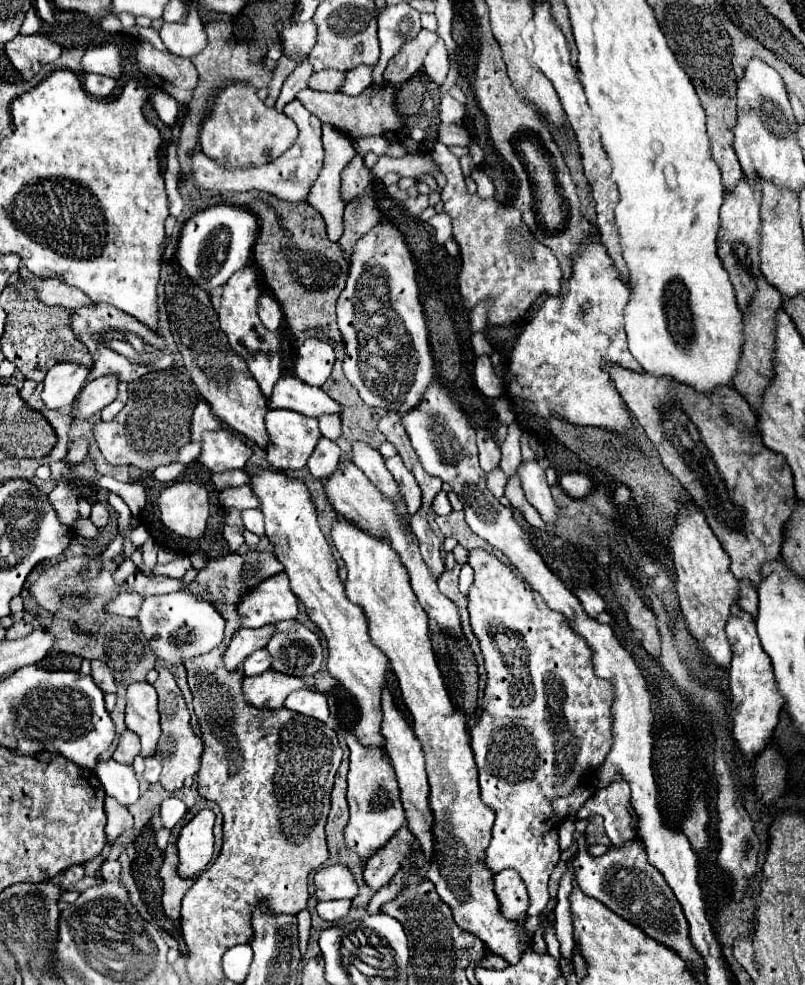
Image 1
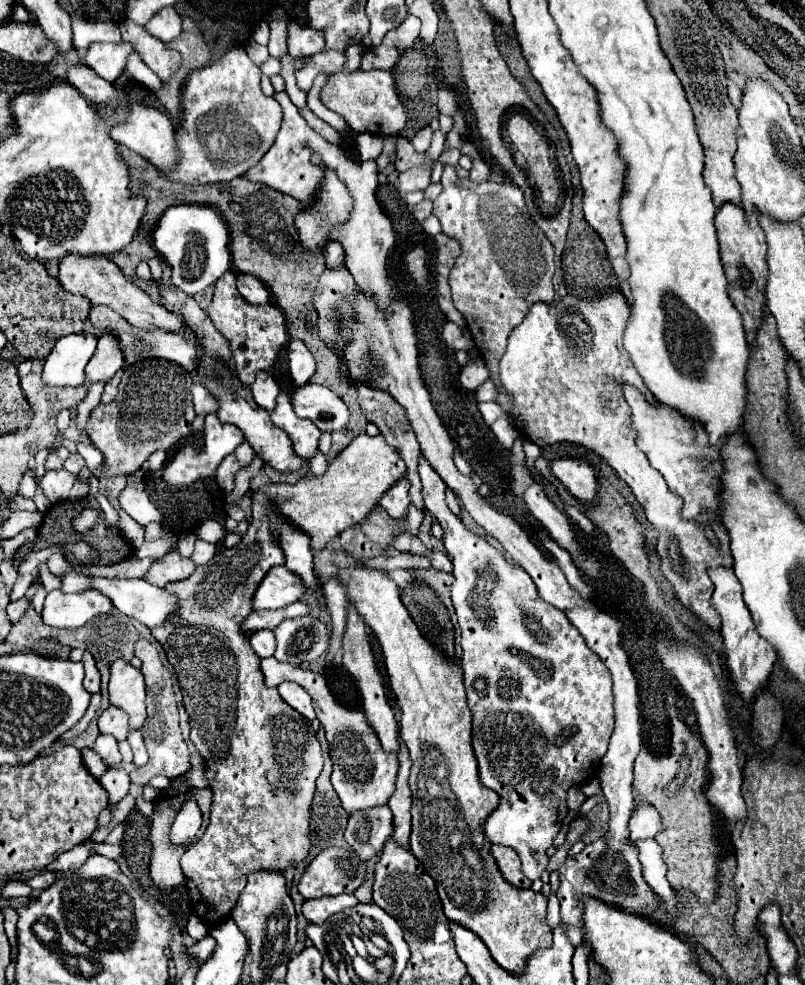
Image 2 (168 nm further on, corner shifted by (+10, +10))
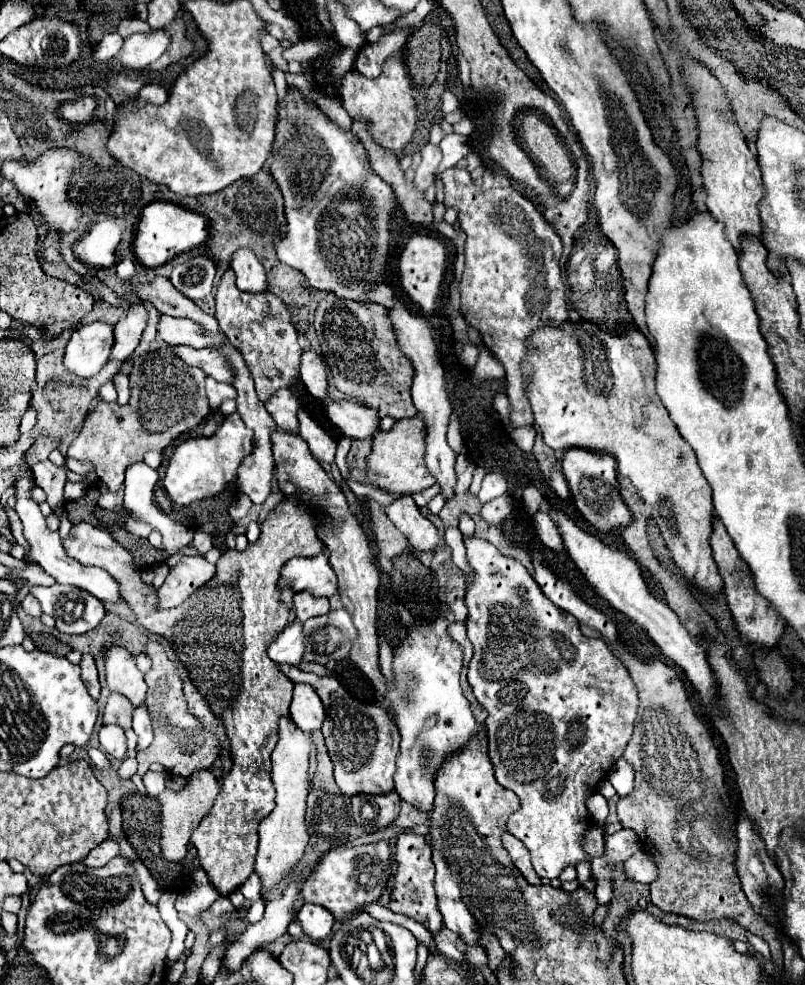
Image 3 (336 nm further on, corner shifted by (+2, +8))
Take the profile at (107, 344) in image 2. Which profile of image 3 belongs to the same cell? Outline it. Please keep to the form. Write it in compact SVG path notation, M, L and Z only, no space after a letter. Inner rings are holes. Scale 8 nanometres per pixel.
M131 304L115 324L115 346L111 360L125 360L141 342L147 326L147 310L143 304Z

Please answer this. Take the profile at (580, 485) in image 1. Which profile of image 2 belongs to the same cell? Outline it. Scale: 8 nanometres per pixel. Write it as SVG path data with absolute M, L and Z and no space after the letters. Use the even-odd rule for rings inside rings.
M559 458L551 462L553 474L569 488L569 492L585 502L593 502L597 496L595 470L585 460Z

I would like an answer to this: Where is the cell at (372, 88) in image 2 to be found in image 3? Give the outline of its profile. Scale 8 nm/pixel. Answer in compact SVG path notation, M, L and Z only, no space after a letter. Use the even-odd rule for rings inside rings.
M397 52L391 58L387 58L387 62L383 64L381 76L377 76L375 80L369 80L357 74L355 70L347 72L341 82L341 102L343 102L343 108L353 118L371 122L373 136L383 148L401 152L415 132L417 116L415 116L415 102L413 102L413 86L411 86L407 68L403 64L403 52Z

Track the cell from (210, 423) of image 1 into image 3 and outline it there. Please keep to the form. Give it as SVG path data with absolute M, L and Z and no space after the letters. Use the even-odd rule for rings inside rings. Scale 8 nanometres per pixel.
M207 378L205 390L207 390L207 398L209 398L211 408L219 408L227 398L235 398L235 388L231 384L217 382L215 378Z

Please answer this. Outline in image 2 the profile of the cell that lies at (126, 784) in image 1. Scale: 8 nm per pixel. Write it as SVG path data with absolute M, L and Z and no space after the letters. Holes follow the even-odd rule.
M99 734L99 738L95 740L95 746L91 748L107 768L115 768L121 764L121 754L117 748L117 740L113 740L113 736L103 736Z

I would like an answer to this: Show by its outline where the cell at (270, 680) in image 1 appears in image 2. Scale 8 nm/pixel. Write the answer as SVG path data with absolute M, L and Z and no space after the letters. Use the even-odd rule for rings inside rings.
M263 658L261 660L261 672L265 676L267 688L277 688L281 682L293 680L293 682L301 684L309 692L309 696L313 698L317 718L321 720L321 724L325 728L327 742L329 742L329 748L331 748L331 760L333 760L331 782L333 782L337 796L341 798L343 810L351 816L353 812L365 812L365 810L371 810L375 806L385 806L389 802L391 794L395 792L395 778L397 778L399 764L397 764L395 756L385 754L377 734L367 724L363 712L347 710L347 708L339 706L335 702L333 694L329 692L325 678L321 674L311 672L311 670L303 670L299 666L283 664L277 658Z

